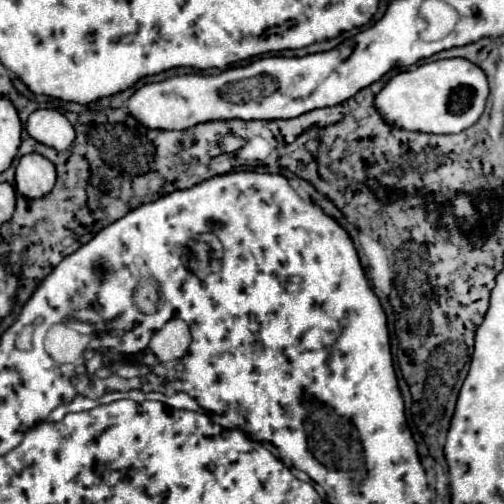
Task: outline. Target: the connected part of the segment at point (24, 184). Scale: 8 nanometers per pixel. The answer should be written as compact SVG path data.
M29 153L19 159L15 187L27 199L39 199L51 193L55 185L55 165L39 153Z

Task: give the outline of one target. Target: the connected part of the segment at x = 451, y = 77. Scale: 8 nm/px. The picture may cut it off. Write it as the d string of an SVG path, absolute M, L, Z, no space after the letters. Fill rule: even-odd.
M443 59L397 73L375 97L375 105L387 121L403 129L425 133L459 133L477 123L489 97L487 77L481 67L467 59Z

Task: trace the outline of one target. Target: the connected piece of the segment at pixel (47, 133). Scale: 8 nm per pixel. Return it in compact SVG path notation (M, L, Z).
M37 109L29 115L25 129L35 141L57 151L65 151L75 141L73 125L55 109Z

